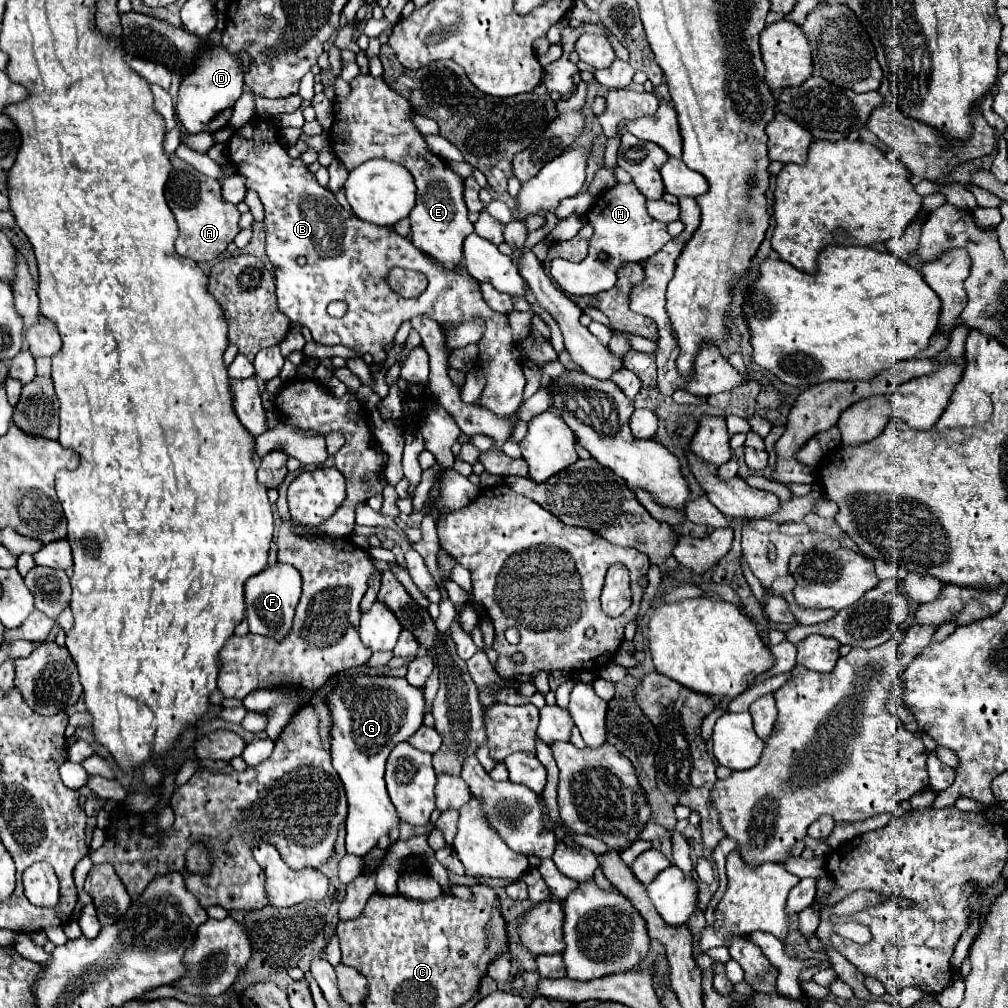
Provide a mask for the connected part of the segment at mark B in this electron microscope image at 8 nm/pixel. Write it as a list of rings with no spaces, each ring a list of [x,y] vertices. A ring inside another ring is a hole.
[[[252,117],[234,131],[228,143],[228,155],[238,173],[246,177],[248,189],[258,191],[264,205],[266,255],[276,279],[278,309],[292,323],[308,327],[312,339],[320,345],[344,345],[360,355],[370,353],[378,365],[384,361],[384,347],[392,343],[406,319],[428,315],[440,327],[456,327],[472,319],[482,319],[484,333],[476,345],[480,355],[486,355],[482,367],[486,387],[480,395],[480,405],[500,419],[508,419],[518,411],[526,385],[522,363],[512,355],[514,339],[508,317],[488,307],[480,293],[480,281],[466,273],[464,267],[444,267],[392,227],[372,225],[348,213],[300,159],[288,157],[274,123]],[[300,255],[308,259],[302,267],[296,263]],[[392,267],[424,273],[428,279],[426,291],[416,299],[398,297],[386,283]],[[330,301],[344,301],[348,305],[346,315],[340,319],[330,317],[326,311]]]

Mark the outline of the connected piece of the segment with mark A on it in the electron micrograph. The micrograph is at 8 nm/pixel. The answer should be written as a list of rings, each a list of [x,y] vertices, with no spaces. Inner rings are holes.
[[[176,153],[170,155],[170,161],[174,169],[166,183],[166,201],[180,227],[180,235],[176,239],[176,253],[196,263],[214,261],[240,233],[240,211],[236,209],[236,205],[222,199],[220,181],[202,175],[192,165],[184,163]]]

